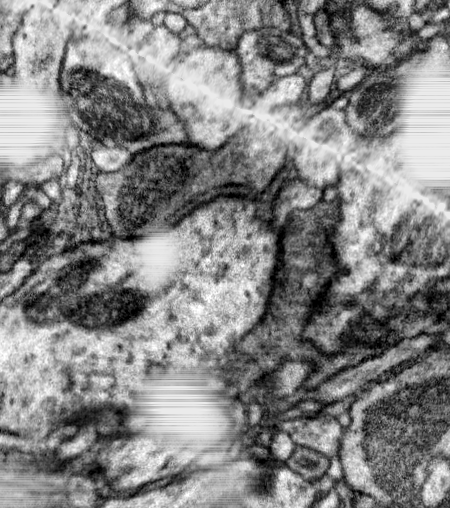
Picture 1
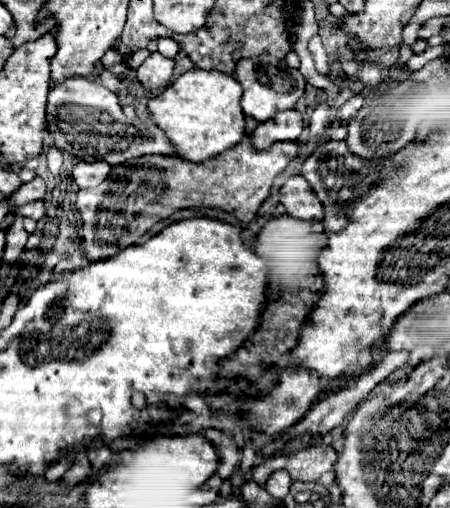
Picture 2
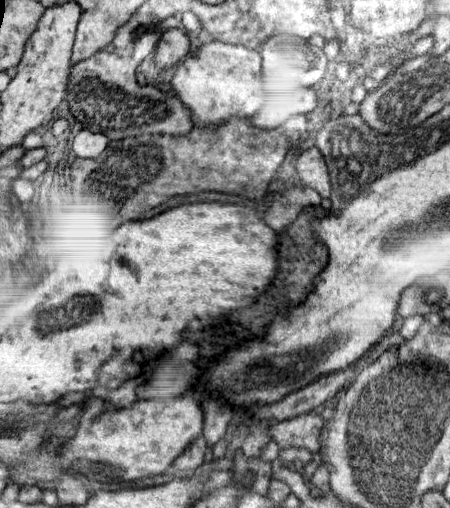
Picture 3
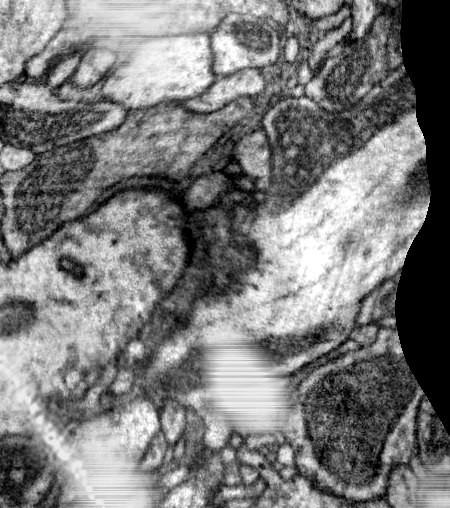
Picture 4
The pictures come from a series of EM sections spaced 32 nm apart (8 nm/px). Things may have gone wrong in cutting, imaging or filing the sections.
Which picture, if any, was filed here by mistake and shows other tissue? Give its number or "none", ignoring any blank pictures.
none

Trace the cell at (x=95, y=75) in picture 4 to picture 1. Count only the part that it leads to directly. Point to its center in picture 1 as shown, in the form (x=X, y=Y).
(x=161, y=47)

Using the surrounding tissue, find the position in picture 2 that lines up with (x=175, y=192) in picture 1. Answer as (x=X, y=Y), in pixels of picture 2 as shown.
(x=155, y=201)

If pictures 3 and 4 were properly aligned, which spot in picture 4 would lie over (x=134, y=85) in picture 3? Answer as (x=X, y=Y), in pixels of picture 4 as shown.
(x=54, y=104)

